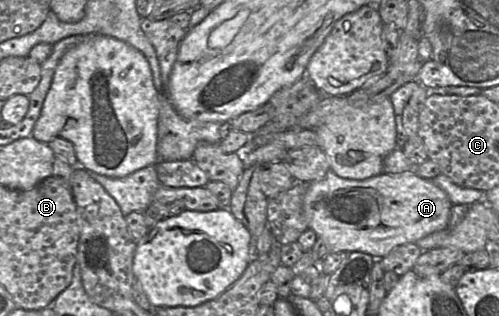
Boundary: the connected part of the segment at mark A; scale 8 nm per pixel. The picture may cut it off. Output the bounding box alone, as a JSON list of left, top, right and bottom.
[303,170,452,259]

